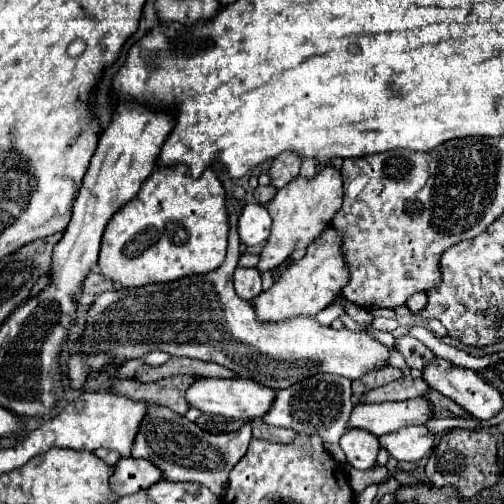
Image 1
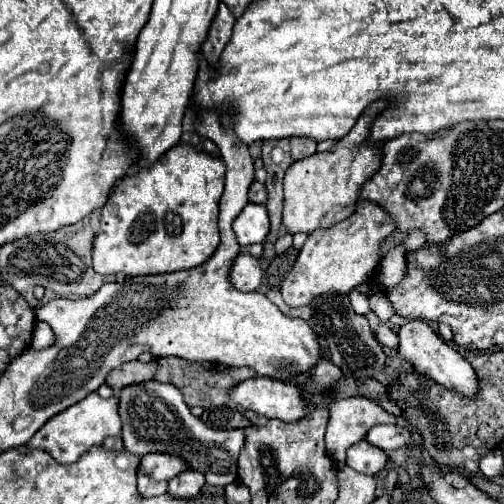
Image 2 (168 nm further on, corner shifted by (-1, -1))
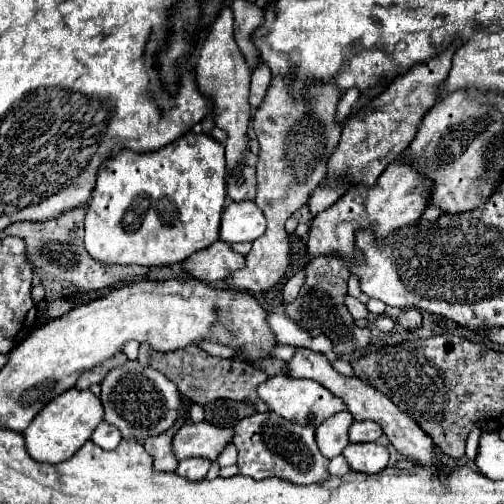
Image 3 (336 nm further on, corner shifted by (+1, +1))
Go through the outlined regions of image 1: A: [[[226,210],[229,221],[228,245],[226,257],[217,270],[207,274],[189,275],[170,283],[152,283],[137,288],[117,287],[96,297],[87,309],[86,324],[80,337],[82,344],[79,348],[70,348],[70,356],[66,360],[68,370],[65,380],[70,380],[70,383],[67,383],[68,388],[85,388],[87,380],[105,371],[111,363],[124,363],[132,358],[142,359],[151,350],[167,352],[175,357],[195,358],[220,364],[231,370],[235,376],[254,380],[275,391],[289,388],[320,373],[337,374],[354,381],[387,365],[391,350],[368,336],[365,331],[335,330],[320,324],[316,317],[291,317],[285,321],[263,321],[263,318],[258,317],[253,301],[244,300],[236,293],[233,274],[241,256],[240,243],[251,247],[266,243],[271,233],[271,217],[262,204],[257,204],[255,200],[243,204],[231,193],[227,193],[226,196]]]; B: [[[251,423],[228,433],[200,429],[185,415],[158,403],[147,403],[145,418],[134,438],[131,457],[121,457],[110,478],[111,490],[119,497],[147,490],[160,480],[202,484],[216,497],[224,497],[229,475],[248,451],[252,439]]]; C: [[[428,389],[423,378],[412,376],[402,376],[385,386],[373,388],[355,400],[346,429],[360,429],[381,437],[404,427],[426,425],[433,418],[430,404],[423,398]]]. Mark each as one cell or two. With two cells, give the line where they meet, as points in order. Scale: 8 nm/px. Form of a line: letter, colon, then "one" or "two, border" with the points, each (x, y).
A: two, border (243, 204), (236, 223), (237, 234), (241, 241)
B: two, border (131, 457), (149, 460), (161, 471), (163, 478)
C: two, border (422, 396), (402, 400), (355, 402)

